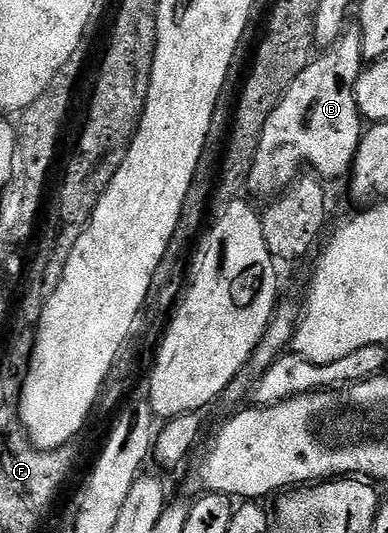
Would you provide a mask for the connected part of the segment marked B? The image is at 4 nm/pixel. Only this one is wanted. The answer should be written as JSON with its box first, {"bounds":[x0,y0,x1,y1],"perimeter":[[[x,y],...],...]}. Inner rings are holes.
{"bounds":[250,24,364,196],"perimeter":[[[352,24],[331,46],[309,61],[266,120],[250,170],[251,195],[279,196],[301,175],[304,166],[310,166],[324,180],[345,177],[351,171],[364,133],[364,120],[356,102],[357,79],[363,69],[361,32]]]}

